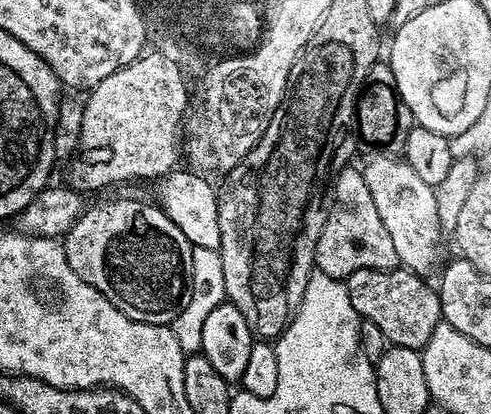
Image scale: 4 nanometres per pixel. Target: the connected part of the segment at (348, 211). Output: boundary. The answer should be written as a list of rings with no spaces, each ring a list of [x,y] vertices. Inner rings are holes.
[[[343,167],[335,176],[328,204],[329,216],[317,246],[316,270],[340,280],[355,273],[355,269],[372,267],[374,271],[392,271],[398,266],[391,233],[387,233],[387,225],[383,225],[379,209],[375,209],[375,197],[371,197],[371,189],[367,189],[364,174],[355,167]]]

